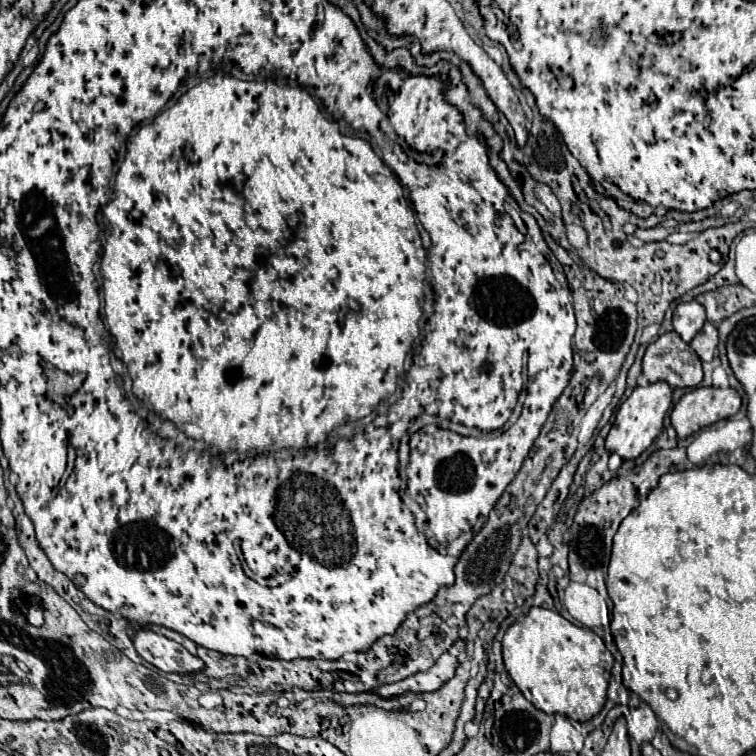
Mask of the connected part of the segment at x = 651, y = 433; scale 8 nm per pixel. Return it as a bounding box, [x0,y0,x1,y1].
[606,381,672,459]

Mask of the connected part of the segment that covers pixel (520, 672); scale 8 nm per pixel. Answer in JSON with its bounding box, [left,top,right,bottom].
[502,607,612,721]

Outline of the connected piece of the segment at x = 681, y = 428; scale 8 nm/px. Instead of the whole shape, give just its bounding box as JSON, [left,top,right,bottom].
[670,387,740,439]

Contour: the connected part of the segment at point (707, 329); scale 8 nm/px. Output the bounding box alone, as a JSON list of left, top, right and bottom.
[690,323,718,361]

